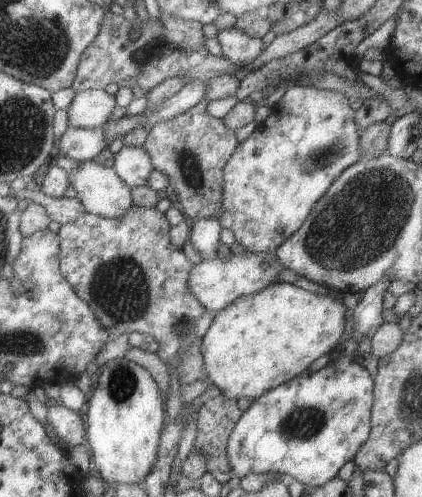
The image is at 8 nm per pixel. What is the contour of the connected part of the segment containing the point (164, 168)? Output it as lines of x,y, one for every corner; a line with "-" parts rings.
203,98
179,116
157,122
147,132
145,141
141,144
153,169
167,176
170,190
177,193
183,215
190,223
203,218
218,219
219,214
223,212
223,166
227,164
229,156
235,152
238,144
234,132
229,130
221,119
209,116
205,110
207,102

